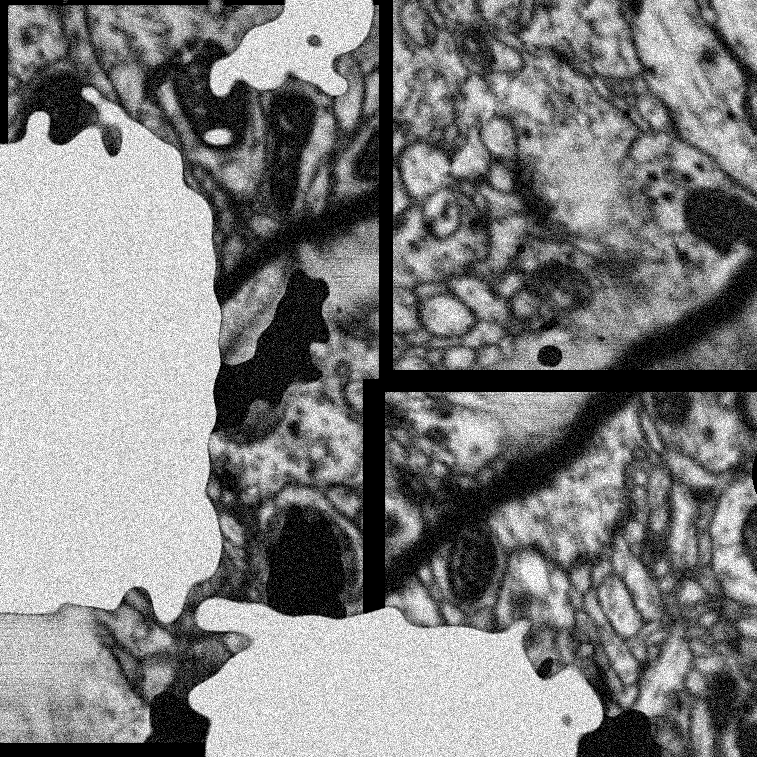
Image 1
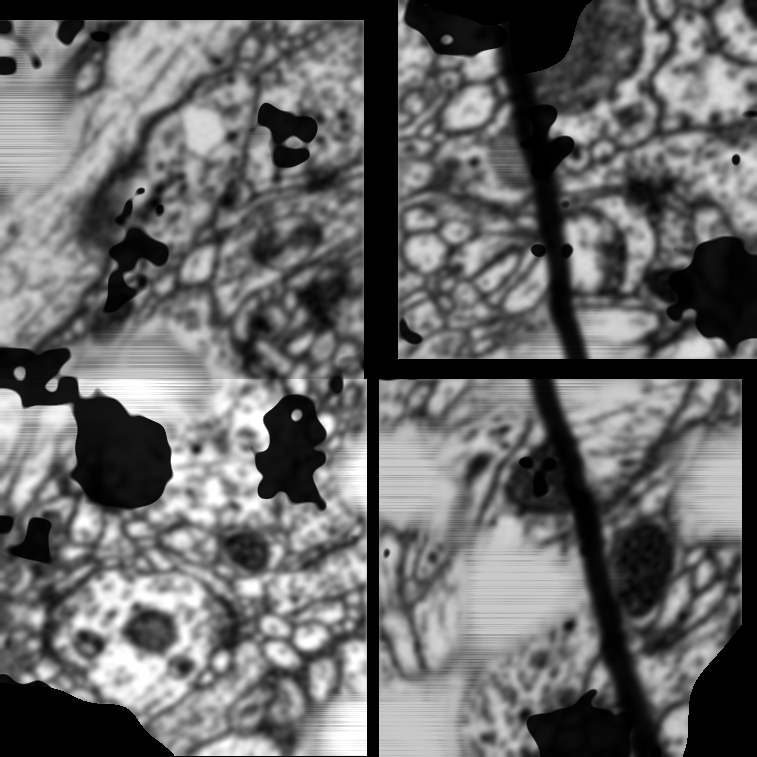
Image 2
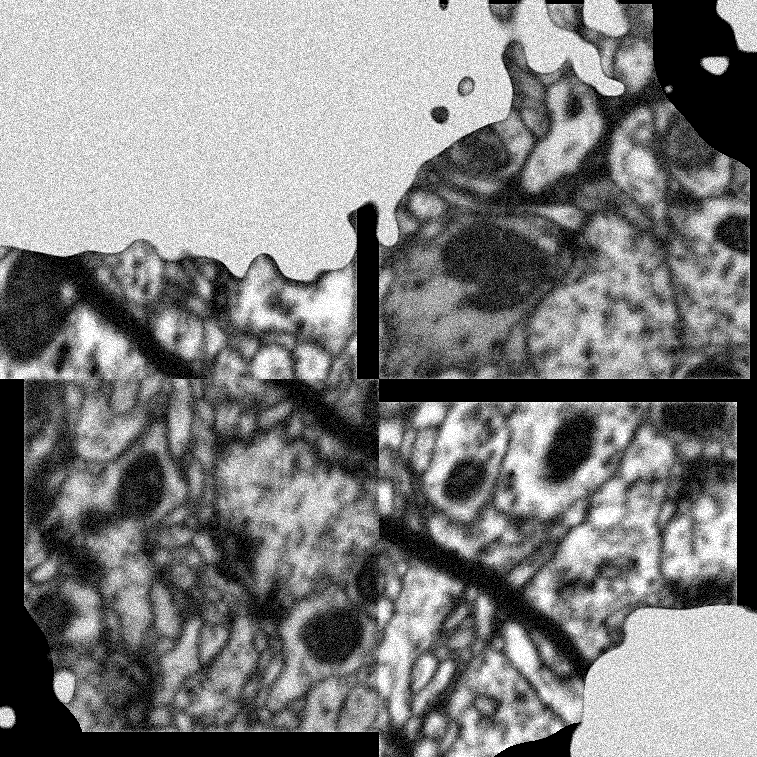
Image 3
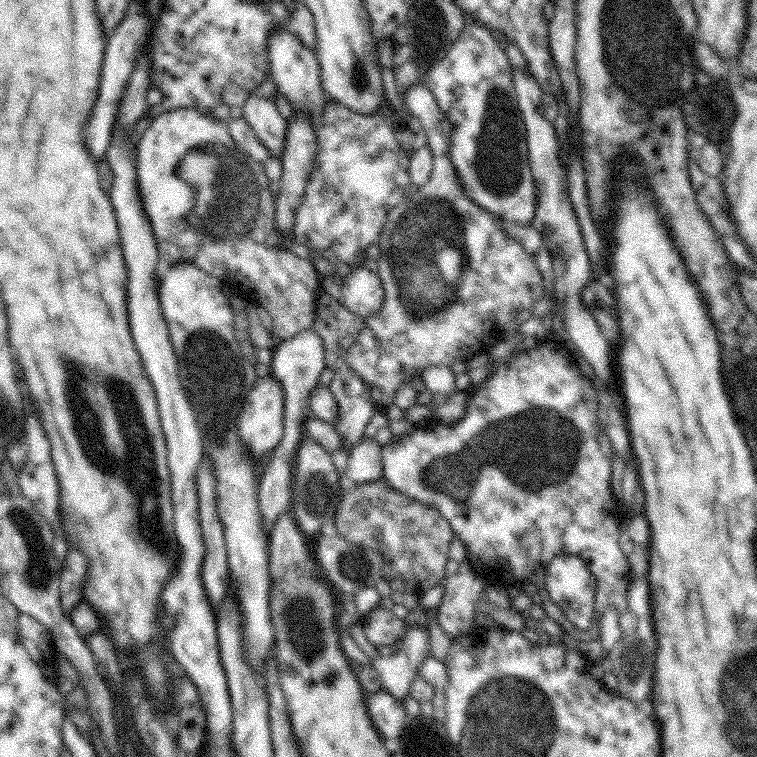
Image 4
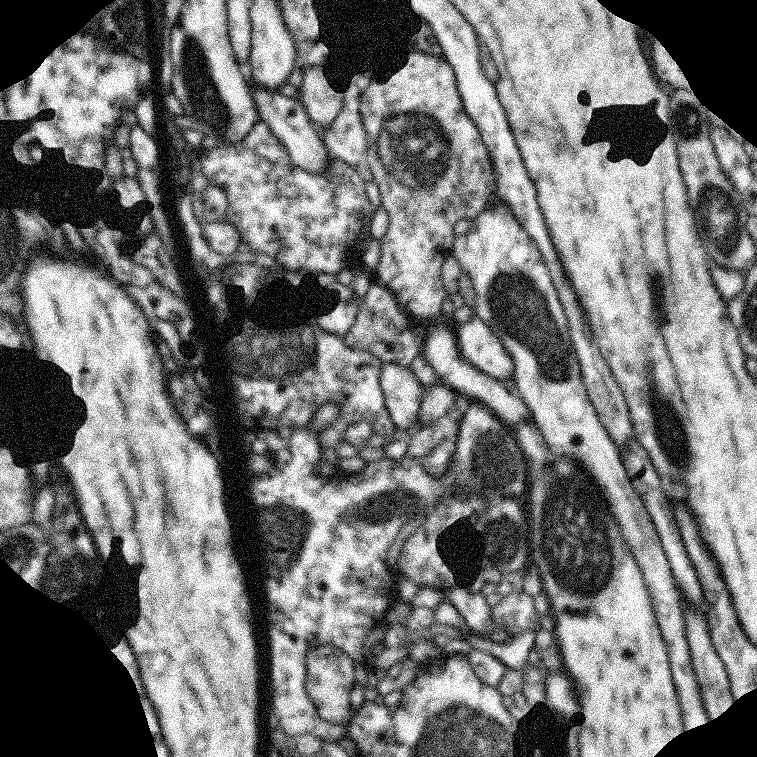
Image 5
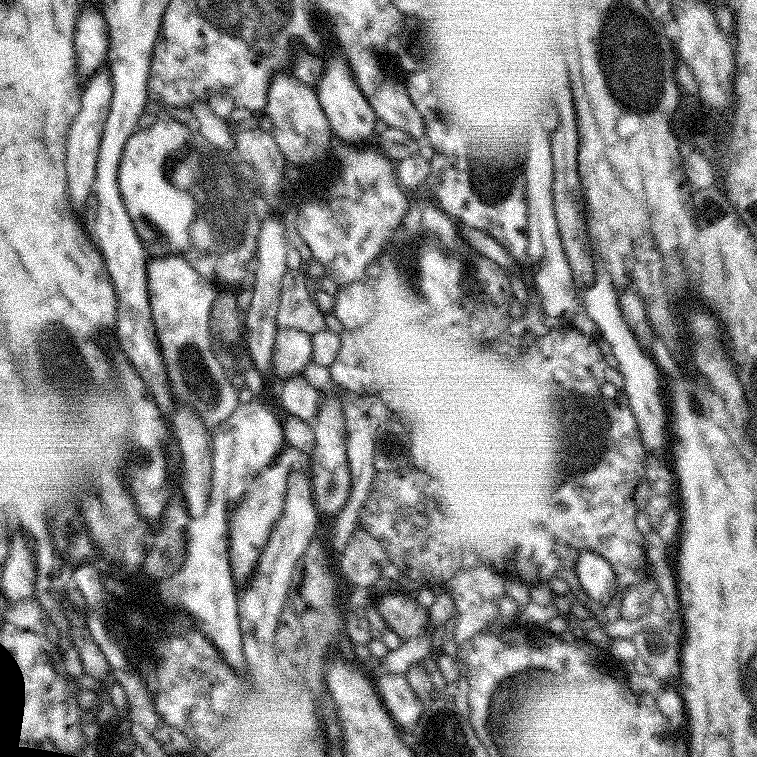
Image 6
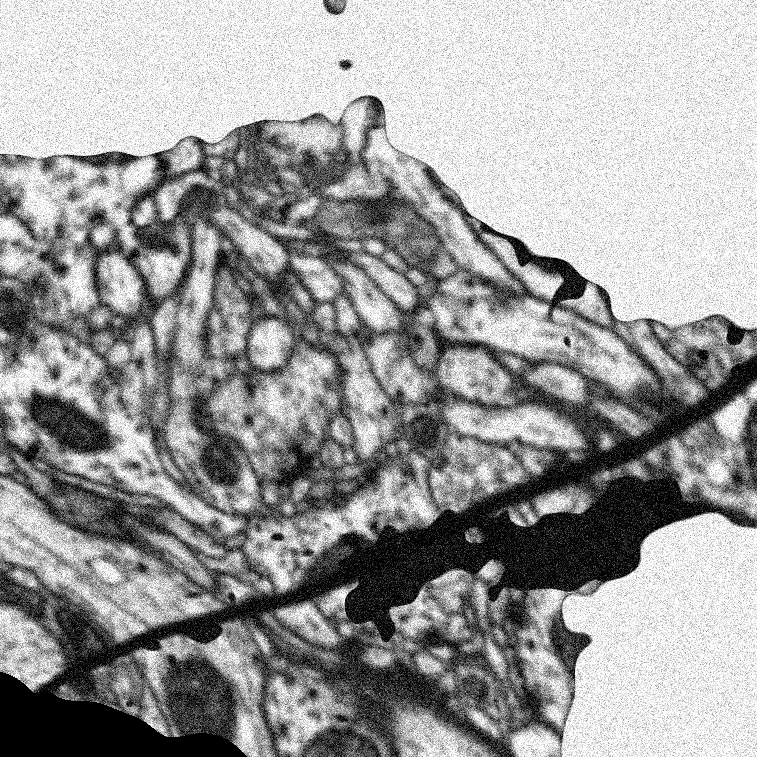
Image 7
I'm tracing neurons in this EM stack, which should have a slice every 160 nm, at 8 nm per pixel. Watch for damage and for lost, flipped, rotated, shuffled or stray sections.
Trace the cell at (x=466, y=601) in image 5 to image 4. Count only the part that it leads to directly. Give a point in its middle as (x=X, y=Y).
(x=398, y=673)

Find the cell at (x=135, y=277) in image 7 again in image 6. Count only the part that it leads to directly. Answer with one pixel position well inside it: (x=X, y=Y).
(x=352, y=119)

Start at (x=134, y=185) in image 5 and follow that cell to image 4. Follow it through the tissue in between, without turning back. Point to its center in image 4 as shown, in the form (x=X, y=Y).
(x=555, y=219)

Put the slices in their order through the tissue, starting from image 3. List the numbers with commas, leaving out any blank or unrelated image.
3, 1, 2, 7, 6, 4, 5

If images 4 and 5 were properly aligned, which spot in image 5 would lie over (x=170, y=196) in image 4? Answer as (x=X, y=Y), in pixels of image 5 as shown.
(x=451, y=129)

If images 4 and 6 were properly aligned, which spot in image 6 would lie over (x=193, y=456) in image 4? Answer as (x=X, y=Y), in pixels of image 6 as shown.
(x=175, y=466)

